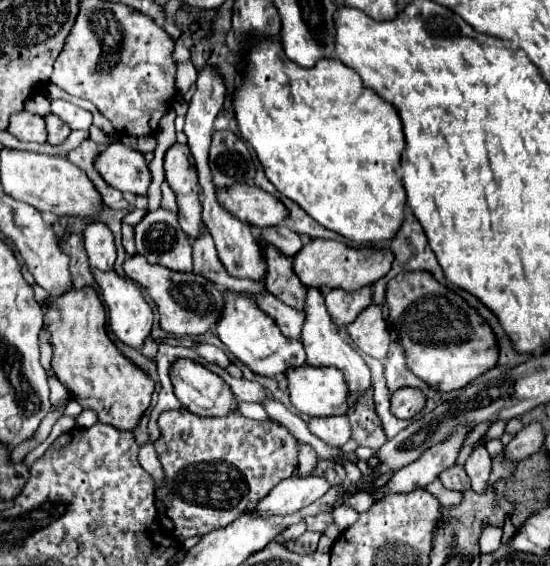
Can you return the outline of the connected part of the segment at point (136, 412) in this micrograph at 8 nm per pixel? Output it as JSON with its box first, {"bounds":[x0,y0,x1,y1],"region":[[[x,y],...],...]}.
{"bounds":[44,287,154,431],"region":[[[70,287],[60,297],[50,299],[44,309],[44,331],[50,335],[50,345],[54,349],[52,371],[58,381],[66,385],[68,393],[82,409],[96,411],[100,423],[132,431],[150,405],[154,383],[108,339],[104,329],[106,313],[98,293],[92,287]]]}

